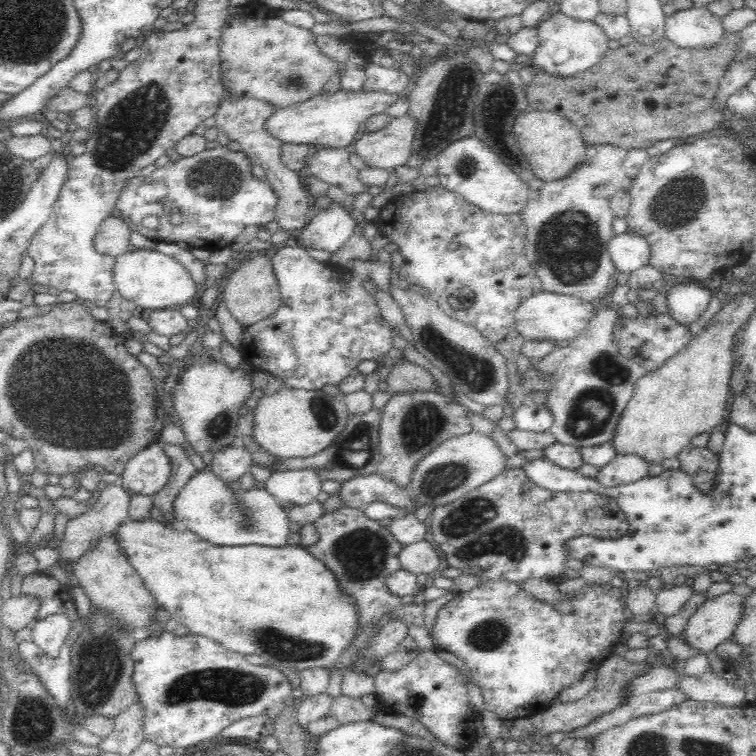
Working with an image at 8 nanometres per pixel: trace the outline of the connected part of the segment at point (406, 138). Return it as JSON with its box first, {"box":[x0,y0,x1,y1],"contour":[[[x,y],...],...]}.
{"box":[353,111,418,170],"contour":[[[409,111],[392,117],[378,130],[362,131],[353,150],[369,168],[384,170],[402,167],[414,154],[412,144],[418,130],[418,117]]]}

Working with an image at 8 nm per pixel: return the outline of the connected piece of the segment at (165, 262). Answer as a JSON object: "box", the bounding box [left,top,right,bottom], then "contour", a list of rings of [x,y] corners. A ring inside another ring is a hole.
{"box":[114,249,201,312],"contour":[[[135,249],[116,257],[114,282],[120,294],[133,301],[138,310],[149,312],[156,310],[181,308],[187,303],[196,303],[201,288],[190,275],[188,267],[172,255],[158,249]]]}

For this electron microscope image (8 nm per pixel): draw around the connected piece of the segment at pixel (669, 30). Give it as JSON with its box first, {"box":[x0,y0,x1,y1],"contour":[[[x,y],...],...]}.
{"box":[663,4,723,47],"contour":[[[698,4],[666,14],[665,18],[663,34],[682,47],[711,45],[723,32],[720,18]]]}

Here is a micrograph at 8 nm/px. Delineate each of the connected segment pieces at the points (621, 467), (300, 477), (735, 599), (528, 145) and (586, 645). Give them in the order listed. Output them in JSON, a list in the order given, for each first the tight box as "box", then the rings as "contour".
[{"box":[598,452,651,485],"contour":[[[636,452],[618,453],[612,462],[600,468],[598,479],[606,485],[632,482],[648,474],[651,462]]]},{"box":[265,468,323,505],"contour":[[[316,468],[280,469],[271,472],[265,488],[285,505],[308,504],[323,491],[322,482]]]},{"box":[681,591,746,671],"contour":[[[730,591],[725,594],[718,594],[708,598],[696,612],[688,619],[681,637],[688,641],[687,644],[700,650],[707,656],[710,666],[716,671],[724,670],[725,661],[716,655],[716,648],[727,640],[732,640],[742,618],[746,616],[746,597]]]},{"box":[514,111,588,182],"contour":[[[532,111],[522,114],[514,124],[514,134],[520,141],[520,150],[527,156],[535,178],[542,182],[564,180],[586,159],[588,145],[574,123],[558,113]]]},{"box":[430,579,631,720],"contour":[[[484,579],[471,590],[455,593],[452,600],[442,605],[430,632],[437,649],[452,652],[465,662],[472,682],[480,687],[485,710],[510,720],[543,711],[564,688],[614,654],[616,646],[624,642],[622,630],[631,618],[622,588],[608,582],[587,581],[574,594],[568,595],[571,614],[558,612],[552,604],[522,588],[522,583],[508,579]]]}]

